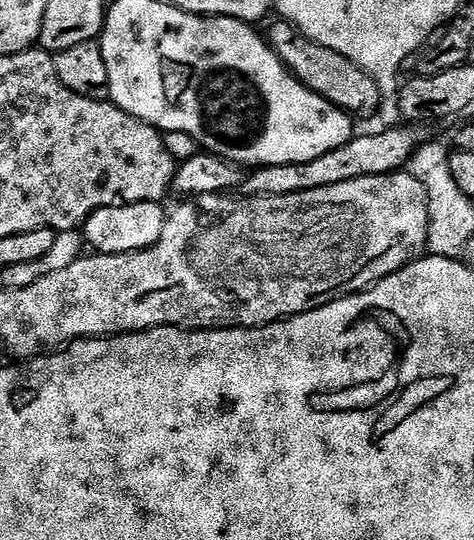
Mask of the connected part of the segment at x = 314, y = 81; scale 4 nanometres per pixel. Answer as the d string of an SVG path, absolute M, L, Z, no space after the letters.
M276 21L269 31L266 31L268 44L283 63L288 66L288 72L306 89L326 97L338 109L347 111L353 117L368 119L379 113L378 80L370 77L354 61L342 57L342 53L334 53L334 49L326 49L326 45L318 45L297 31L291 23Z

